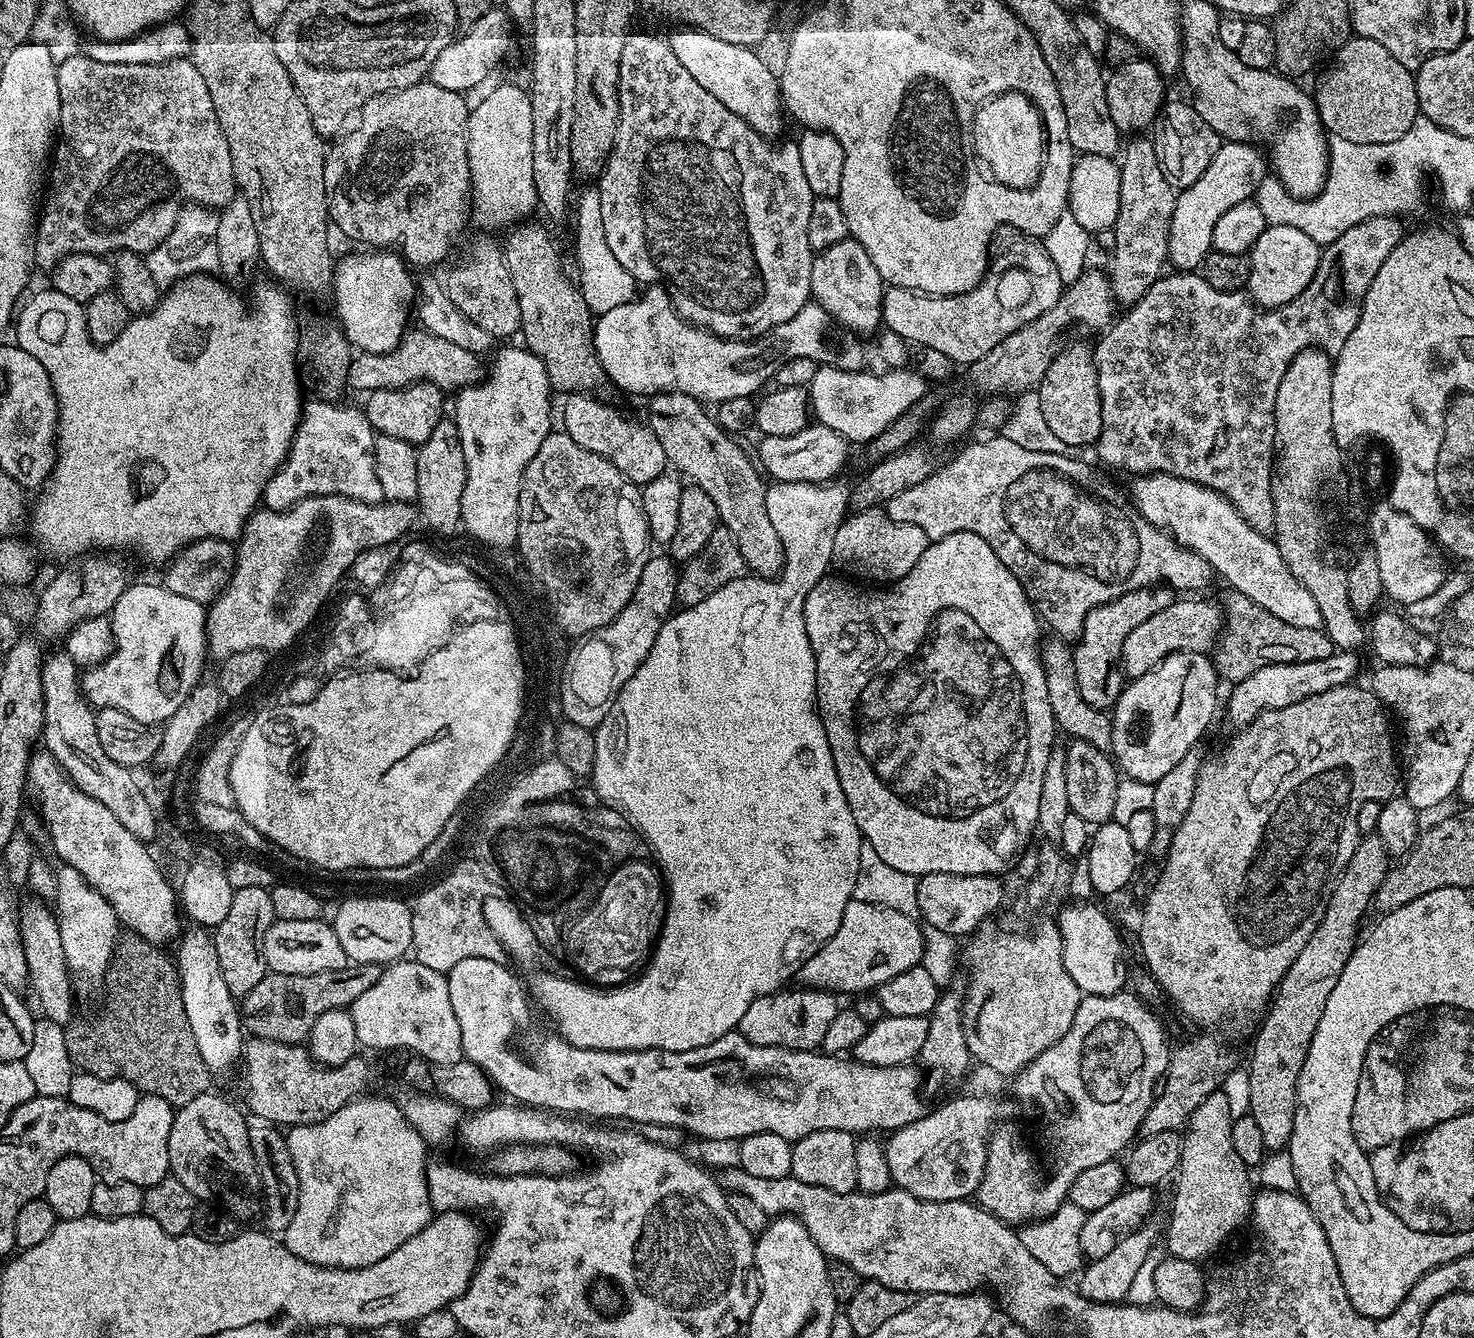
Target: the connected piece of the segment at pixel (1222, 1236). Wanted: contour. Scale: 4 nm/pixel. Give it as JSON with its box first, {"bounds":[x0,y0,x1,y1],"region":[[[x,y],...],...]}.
{"bounds":[1166,1089,1254,1261],"region":[[[1217,1089],[1194,1110],[1185,1127],[1180,1148],[1180,1162],[1176,1171],[1176,1190],[1166,1230],[1167,1253],[1187,1260],[1203,1261],[1202,1258],[1216,1251],[1226,1238],[1243,1223],[1249,1221],[1252,1210],[1254,1187],[1250,1182],[1249,1165],[1235,1153],[1232,1104],[1224,1093]]]}

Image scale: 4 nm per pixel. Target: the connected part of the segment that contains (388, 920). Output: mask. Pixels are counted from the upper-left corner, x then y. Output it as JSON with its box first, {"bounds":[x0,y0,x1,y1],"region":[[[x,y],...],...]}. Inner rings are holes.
{"bounds":[334,894,412,966],"region":[[[388,894],[377,900],[357,900],[346,904],[339,901],[334,927],[342,950],[346,950],[352,964],[378,964],[387,966],[405,959],[412,948],[412,908]]]}

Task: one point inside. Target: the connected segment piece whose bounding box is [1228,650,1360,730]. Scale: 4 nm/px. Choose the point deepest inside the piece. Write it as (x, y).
(1276, 685)

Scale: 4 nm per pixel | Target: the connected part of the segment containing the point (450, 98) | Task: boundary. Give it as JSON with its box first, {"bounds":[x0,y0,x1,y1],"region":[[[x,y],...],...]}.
{"bounds":[324,82,472,265],"region":[[[421,82],[367,100],[358,113],[356,129],[341,144],[327,149],[324,181],[328,214],[353,242],[376,250],[398,250],[411,265],[440,264],[448,256],[456,235],[470,220],[472,179],[468,161],[470,104],[454,90]]]}

